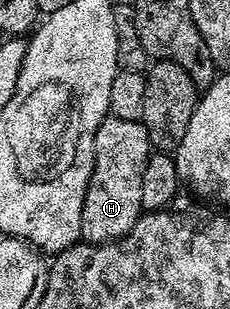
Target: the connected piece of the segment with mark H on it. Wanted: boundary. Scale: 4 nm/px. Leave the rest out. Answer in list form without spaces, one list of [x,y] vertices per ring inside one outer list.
[[[109,114],[95,133],[94,166],[90,176],[89,189],[83,198],[82,226],[80,239],[87,244],[111,244],[126,236],[143,214],[143,169],[151,155],[149,135],[140,120],[128,120]]]

